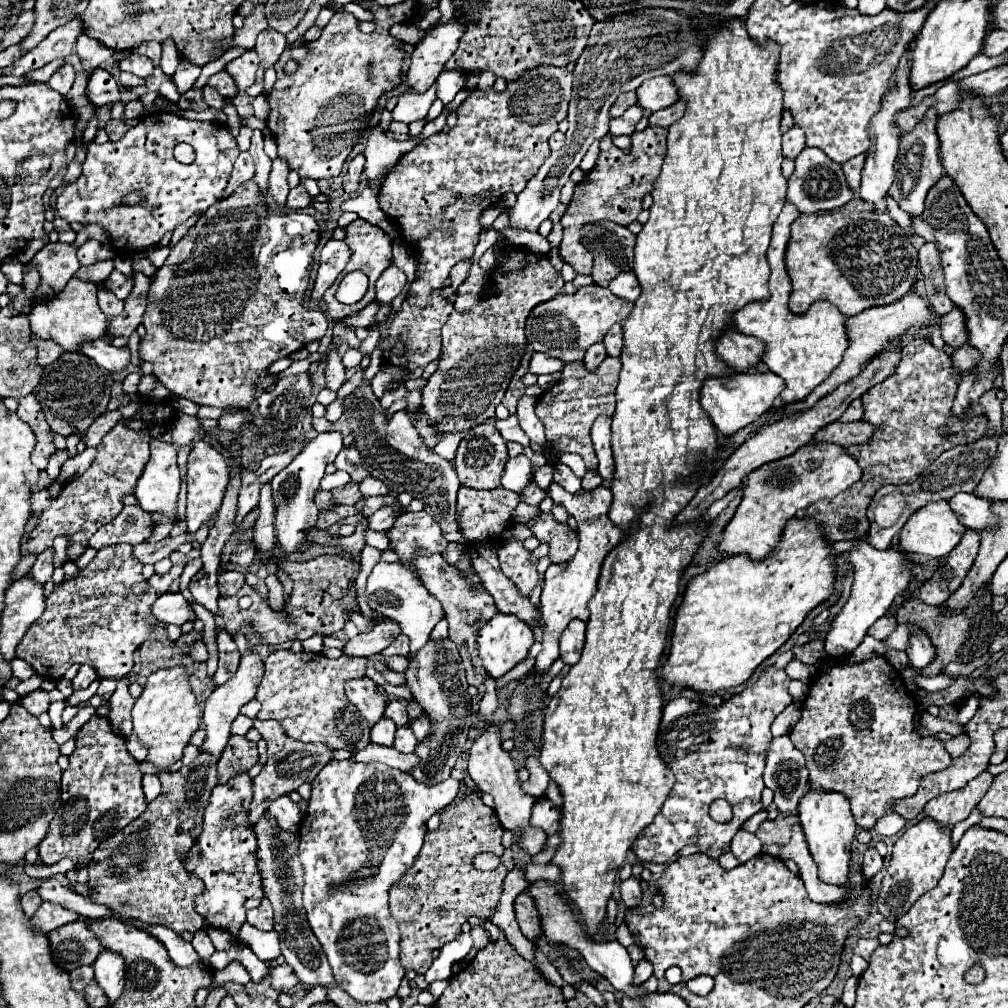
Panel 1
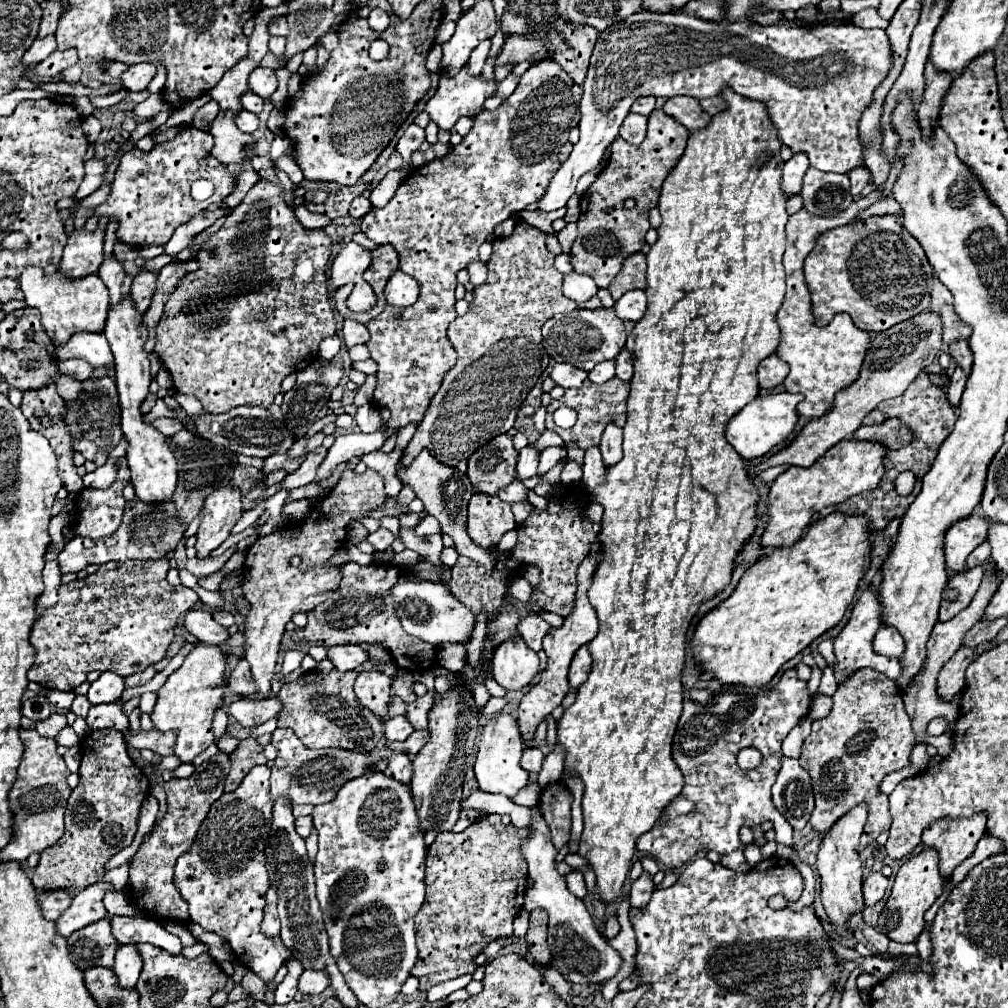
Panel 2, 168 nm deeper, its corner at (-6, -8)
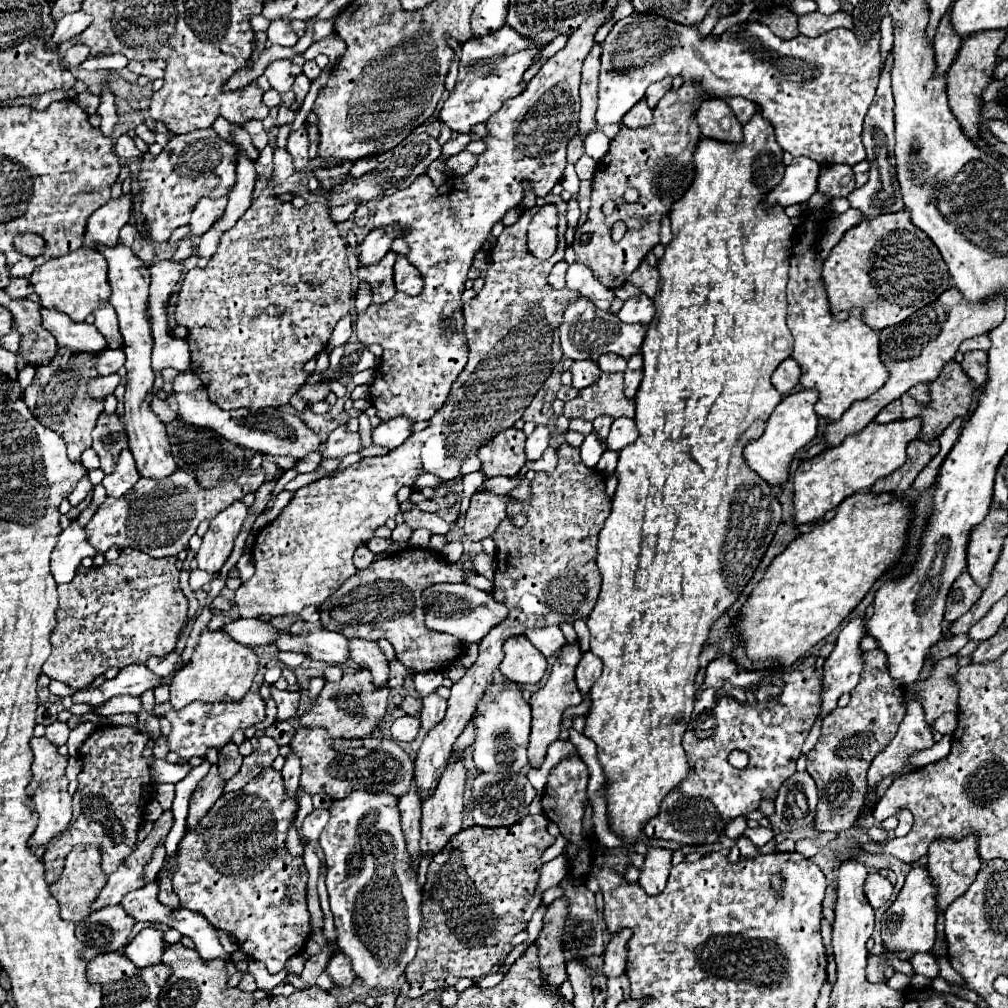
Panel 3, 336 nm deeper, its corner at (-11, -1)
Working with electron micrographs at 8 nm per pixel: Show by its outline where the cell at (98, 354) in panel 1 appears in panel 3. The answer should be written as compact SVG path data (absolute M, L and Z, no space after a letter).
M41 308L41 326L49 330L59 346L67 346L71 350L97 354L105 350L105 338L91 324L77 324L67 314Z

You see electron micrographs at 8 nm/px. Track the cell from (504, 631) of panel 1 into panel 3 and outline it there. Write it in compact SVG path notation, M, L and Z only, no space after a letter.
M511 636L503 650L505 658L499 664L499 670L507 680L517 684L537 684L543 678L547 660L525 636Z

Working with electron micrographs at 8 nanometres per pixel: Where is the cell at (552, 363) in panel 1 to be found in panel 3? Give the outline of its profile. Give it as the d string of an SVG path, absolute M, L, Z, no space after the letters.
M581 360L581 362L573 362L571 374L573 374L573 386L581 390L595 384L601 376L601 370L595 360Z

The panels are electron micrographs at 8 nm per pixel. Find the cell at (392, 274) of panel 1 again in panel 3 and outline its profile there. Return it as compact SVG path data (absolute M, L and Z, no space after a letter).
M397 256L397 262L395 262L395 286L397 286L399 292L405 292L409 296L421 294L421 290L425 286L419 270L405 256Z

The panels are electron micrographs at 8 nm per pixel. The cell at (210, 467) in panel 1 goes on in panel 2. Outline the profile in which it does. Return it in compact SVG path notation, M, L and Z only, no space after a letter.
M222 485L214 489L202 505L202 521L198 527L196 551L198 557L208 557L222 541L230 535L232 527L242 515L240 491L232 485Z

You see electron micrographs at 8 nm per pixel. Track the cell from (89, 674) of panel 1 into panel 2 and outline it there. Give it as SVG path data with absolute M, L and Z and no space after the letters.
M102 673L88 691L88 699L92 705L100 705L100 703L112 703L116 701L124 691L124 677L116 675L116 673Z

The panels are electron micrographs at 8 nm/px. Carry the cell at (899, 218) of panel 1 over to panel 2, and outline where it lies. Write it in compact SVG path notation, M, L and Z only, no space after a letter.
M886 197L882 201L876 201L870 209L862 211L862 215L858 215L858 219L866 219L870 215L894 215L898 217L898 223L902 223L902 213L900 213L900 205L892 199L892 197Z

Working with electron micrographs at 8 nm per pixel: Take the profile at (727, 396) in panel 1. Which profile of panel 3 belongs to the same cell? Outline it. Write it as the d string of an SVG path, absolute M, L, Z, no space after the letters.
M801 390L801 392L789 394L775 408L775 414L771 414L763 436L759 440L747 444L747 448L745 448L747 464L761 478L765 478L769 484L783 486L787 482L787 478L789 478L789 468L791 468L791 462L793 462L795 454L801 448L805 448L817 436L819 418L817 418L817 414L813 410L817 400L819 400L819 392L817 390Z

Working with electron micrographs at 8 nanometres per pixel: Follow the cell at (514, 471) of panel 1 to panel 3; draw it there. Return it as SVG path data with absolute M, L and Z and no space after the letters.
M537 426L537 430L527 438L527 458L529 460L539 460L541 454L545 452L545 448L549 446L549 438L551 438L551 428L549 426Z

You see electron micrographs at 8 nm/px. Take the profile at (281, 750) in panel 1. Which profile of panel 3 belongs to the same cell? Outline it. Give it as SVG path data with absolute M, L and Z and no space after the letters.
M299 728L291 740L291 750L301 758L301 786L311 796L317 792L329 794L333 800L347 798L353 790L387 792L401 798L409 792L413 780L413 760L395 740L385 738L331 738L323 728Z

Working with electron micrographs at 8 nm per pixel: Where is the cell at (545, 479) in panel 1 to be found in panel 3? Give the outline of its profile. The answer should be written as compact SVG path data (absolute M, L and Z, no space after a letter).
M593 430L593 432L585 438L585 442L581 444L581 460L583 460L583 464L589 466L589 468L595 468L595 464L599 462L601 454L603 454L605 450L607 450L607 444L601 442L599 436L597 436L597 432Z

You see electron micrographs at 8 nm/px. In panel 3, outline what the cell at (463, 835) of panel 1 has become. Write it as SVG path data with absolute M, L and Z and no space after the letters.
M543 814L527 816L523 822L517 822L517 826L509 828L471 826L451 838L447 850L431 860L423 888L423 920L417 936L419 950L405 970L405 980L411 986L409 992L403 994L405 998L419 998L431 990L455 986L461 978L483 978L493 970L493 966L503 966L505 958L513 950L511 938L527 928L527 924L523 924L523 910L537 890L543 866L541 856L555 842L555 838L547 832L547 826L549 820Z

